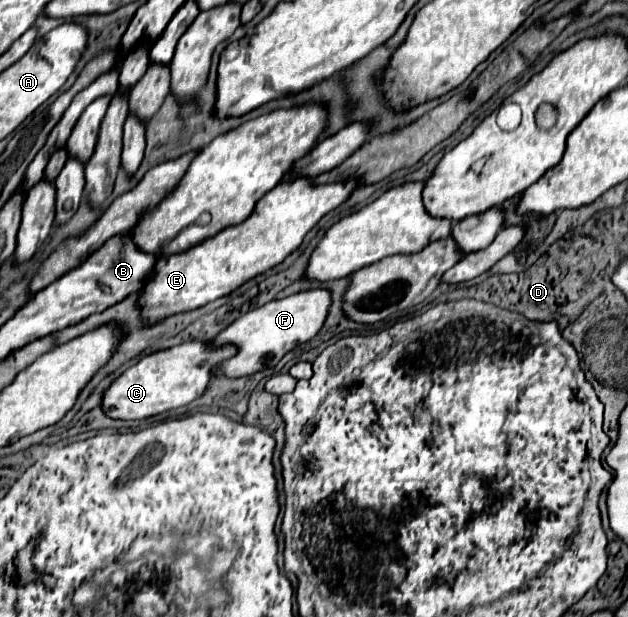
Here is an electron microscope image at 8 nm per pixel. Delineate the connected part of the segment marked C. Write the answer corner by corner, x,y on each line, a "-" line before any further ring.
185,342
169,350
153,352
141,358
141,362
137,362
129,370
125,370
103,392
101,408
109,418
115,420
143,420
177,406
185,406
205,392
211,380
211,366
227,360
235,352
235,346
223,346
213,350
209,342

